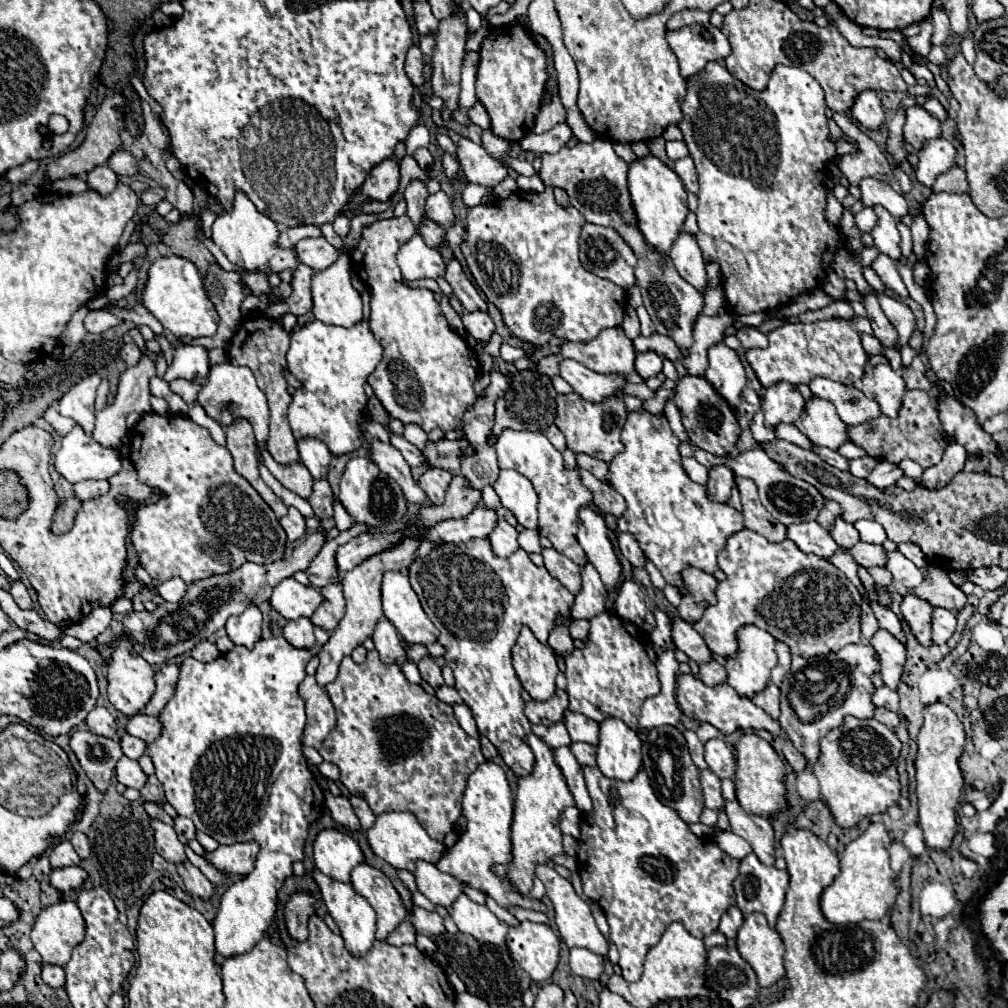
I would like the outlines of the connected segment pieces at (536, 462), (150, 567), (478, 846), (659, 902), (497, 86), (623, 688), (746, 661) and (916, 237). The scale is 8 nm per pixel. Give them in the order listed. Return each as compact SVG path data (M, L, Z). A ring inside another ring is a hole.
M503 430L497 440L495 440L495 450L497 450L497 460L499 460L499 468L513 468L517 472L521 472L523 476L527 476L531 480L531 484L535 486L535 492L539 496L539 534L547 536L553 544L553 548L561 554L565 554L567 558L571 558L575 564L585 564L585 552L581 550L581 546L577 544L577 510L581 506L589 506L593 510L597 510L597 506L593 506L589 492L585 492L585 486L579 480L579 472L577 470L565 470L563 468L563 456L559 450L553 448L553 444L547 440L547 436L543 432L529 432L529 430Z
M149 412L141 416L133 428L133 436L141 438L139 448L131 450L131 462L139 482L155 486L167 494L163 498L163 516L147 516L145 520L135 518L131 524L131 544L155 586L171 576L179 576L185 584L191 584L201 578L237 570L243 562L271 564L283 558L287 542L285 530L279 526L273 510L263 502L255 488L235 472L231 454L211 438L207 428L197 426L191 418L159 416Z
M483 762L467 778L467 790L463 796L463 816L467 818L467 828L459 836L455 846L443 854L443 858L437 862L437 868L445 874L451 874L463 884L483 890L503 908L515 904L521 908L545 912L543 902L533 902L525 896L517 896L517 892L509 892L509 888L505 888L505 884L501 884L501 880L497 880L497 876L493 876L491 872L493 864L503 864L505 860L509 860L509 826L513 818L513 794L501 766L497 766L495 762Z
M585 766L583 776L587 782L589 796L593 800L593 810L583 814L579 824L579 850L577 850L577 864L583 894L595 900L609 922L611 940L619 950L619 966L623 970L623 978L629 982L637 982L643 972L645 952L657 944L665 924L675 920L683 922L685 928L703 938L717 930L721 914L735 904L733 900L733 880L737 878L739 860L727 856L715 840L697 838L691 834L689 826L673 812L673 808L661 804L649 784L645 768L637 772L637 776L629 782L621 782L615 778L607 778L599 768Z
M519 22L491 28L481 44L479 54L476 96L491 118L493 134L509 142L517 142L533 130L543 90L549 80L547 54L529 36L527 26Z
M601 612L593 616L589 628L589 638L581 650L573 650L565 656L565 676L567 676L567 694L569 710L585 714L587 718L601 722L605 716L621 718L629 728L637 728L637 716L641 704L657 696L659 678L651 638L635 624L621 620L613 612Z
M767 620L763 630L761 627L755 626L742 626L737 631L737 642L739 650L736 655L729 656L725 662L725 670L727 670L727 684L733 686L737 690L739 696L753 696L755 692L761 692L767 684L769 684L769 674L771 668L777 664L777 654L775 654L775 640L774 637L784 635L785 632L780 630L773 620Z
M917 214L915 222L911 224L911 236L913 236L913 254L917 258L923 258L929 240L929 226L925 224L925 218L921 214Z

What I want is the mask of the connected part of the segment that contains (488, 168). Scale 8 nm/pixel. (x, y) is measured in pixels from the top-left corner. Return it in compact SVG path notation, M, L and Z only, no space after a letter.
M437 126L437 132L449 136L455 142L457 160L463 172L463 180L467 184L479 184L479 186L493 188L507 176L507 170L501 166L501 162L497 162L483 146L459 136L457 132L445 126Z

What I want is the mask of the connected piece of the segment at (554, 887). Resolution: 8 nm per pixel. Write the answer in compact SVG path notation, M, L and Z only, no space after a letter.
M539 864L537 870L535 870L535 874L537 874L537 878L545 884L547 898L551 900L553 910L555 910L557 928L559 928L559 934L561 934L561 938L565 940L565 944L567 944L569 948L581 946L581 948L587 948L587 950L591 950L591 952L595 952L595 954L601 954L601 956L607 954L609 944L607 944L607 940L603 938L603 934L599 932L599 928L597 928L597 924L595 924L595 918L593 918L589 906L575 894L571 882L565 880L563 876L559 876L559 874L557 874L551 866L547 866L547 864Z

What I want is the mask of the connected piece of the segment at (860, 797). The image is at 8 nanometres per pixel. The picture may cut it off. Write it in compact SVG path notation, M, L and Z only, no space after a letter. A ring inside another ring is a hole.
M847 716L841 726L821 738L819 748L821 756L813 766L813 774L819 780L821 798L837 826L851 828L865 816L883 814L899 800L897 758L901 742L895 732L887 730L881 722Z

